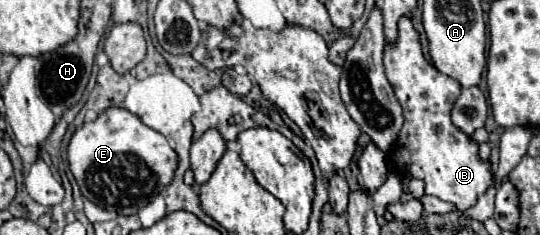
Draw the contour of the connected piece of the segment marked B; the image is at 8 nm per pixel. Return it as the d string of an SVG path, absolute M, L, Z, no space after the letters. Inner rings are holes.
M410 17L398 21L396 43L384 45L384 67L404 115L402 131L386 155L388 167L402 177L410 175L412 179L422 179L426 195L450 201L460 211L474 207L478 197L494 185L492 163L480 159L474 137L452 123L450 111L462 87L456 79L440 73L430 61L426 61L420 35Z

